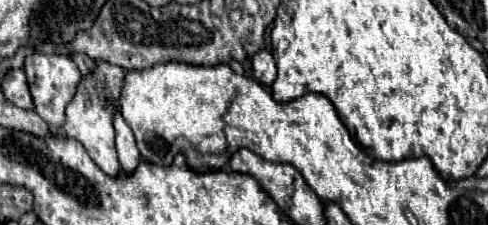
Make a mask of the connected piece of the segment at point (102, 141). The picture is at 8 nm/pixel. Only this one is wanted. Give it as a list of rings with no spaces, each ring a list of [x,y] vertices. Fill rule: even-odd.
[[[97,60],[95,68],[81,78],[75,98],[67,106],[67,120],[63,124],[63,130],[67,136],[79,140],[91,160],[107,174],[117,176],[121,170],[117,152],[115,152],[115,130],[113,130],[113,114],[119,108],[119,96],[121,96],[121,80],[125,78],[125,70],[121,66]],[[109,92],[117,92],[117,98],[111,98]]]

